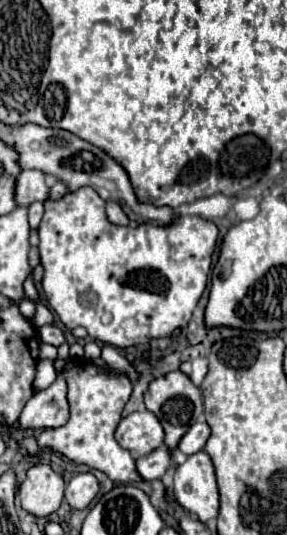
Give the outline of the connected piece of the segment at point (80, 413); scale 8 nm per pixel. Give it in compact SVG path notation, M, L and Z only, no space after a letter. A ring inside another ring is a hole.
M71 362L65 368L65 378L69 384L69 406L71 416L61 428L44 429L37 439L40 449L52 449L65 454L69 460L77 464L85 464L89 468L105 472L113 482L141 482L143 478L137 474L137 458L123 450L115 440L115 428L121 420L121 410L131 396L131 380L127 376L107 376L99 372L93 364L75 364Z

